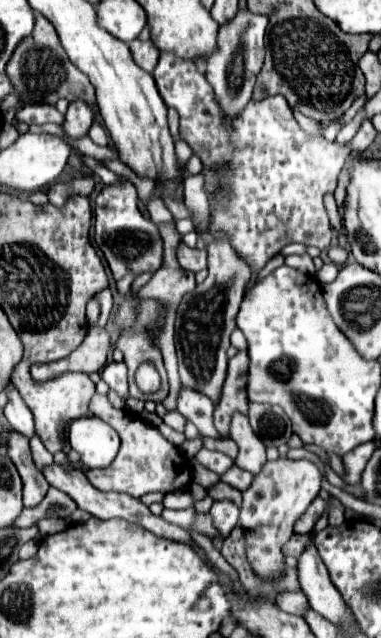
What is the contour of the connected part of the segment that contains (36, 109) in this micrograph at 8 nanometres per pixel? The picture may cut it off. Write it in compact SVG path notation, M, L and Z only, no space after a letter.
M28 104L18 112L18 120L26 124L48 124L56 122L62 124L64 116L51 104Z

